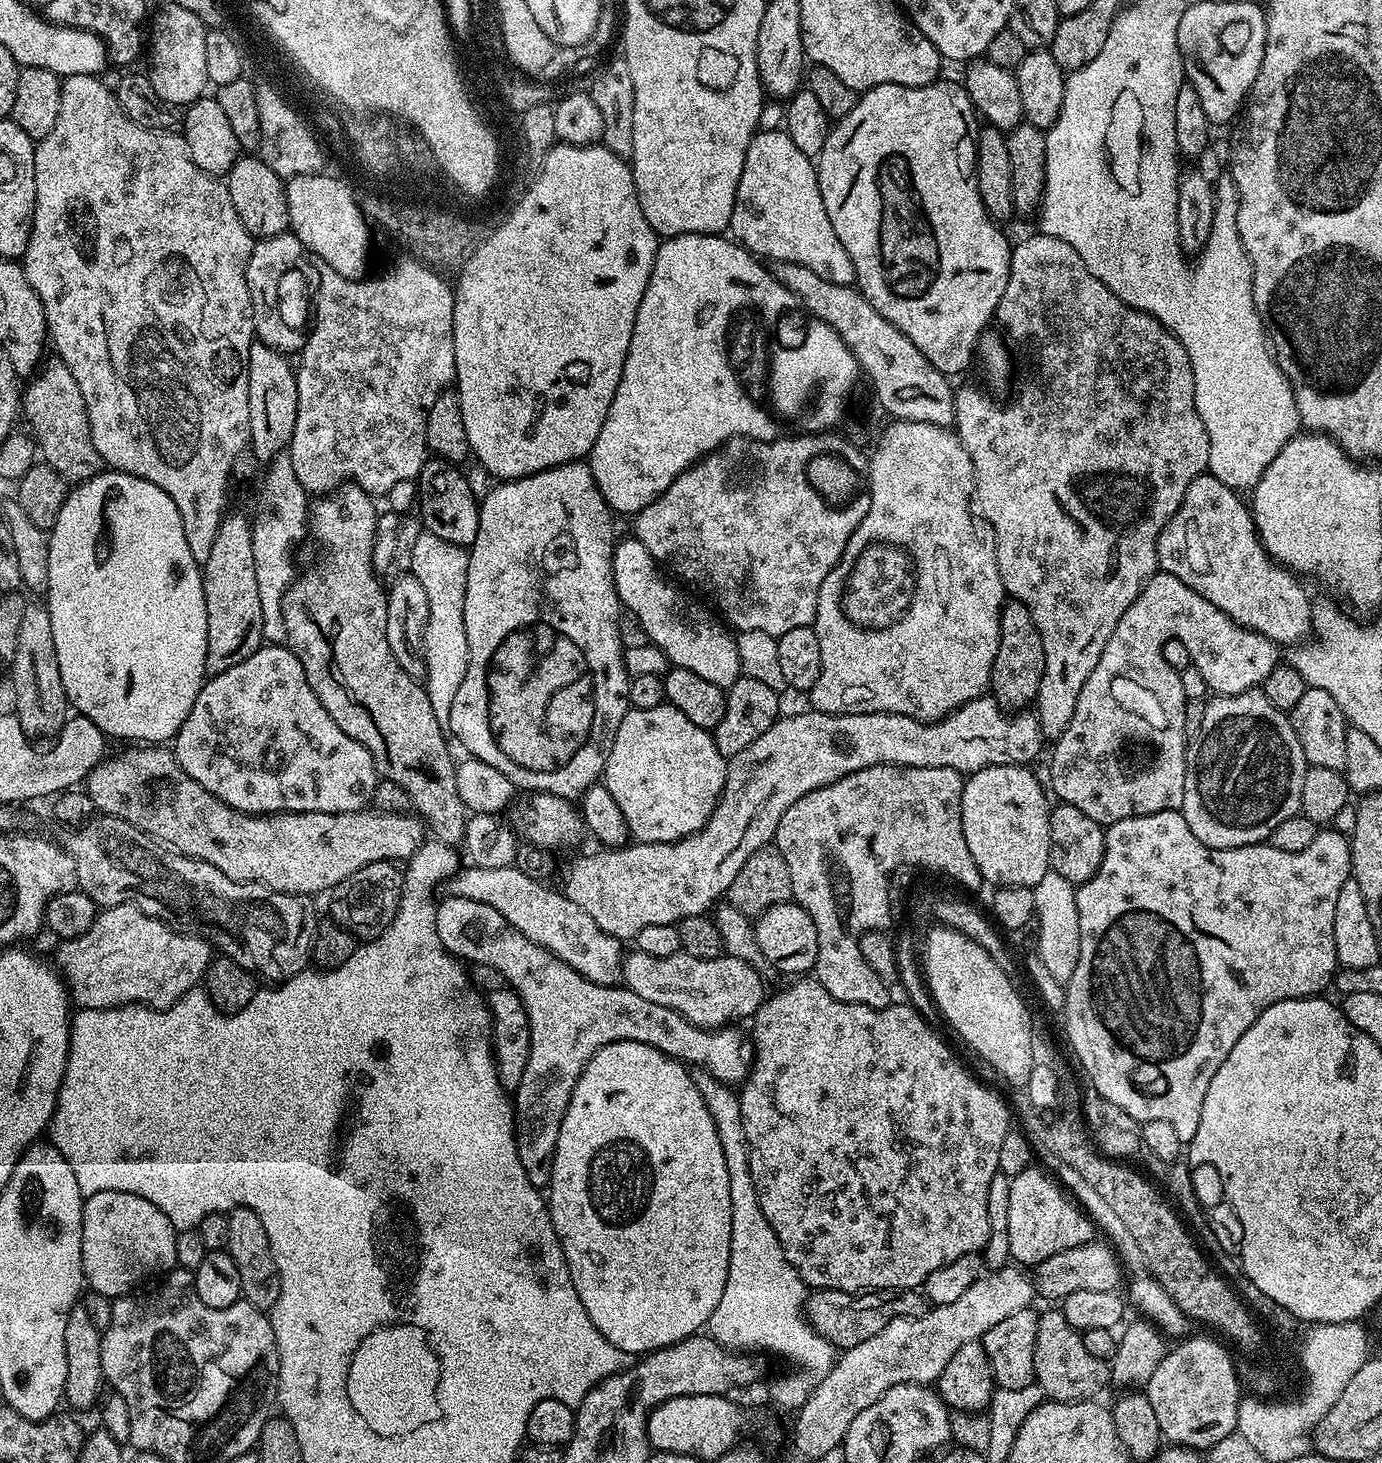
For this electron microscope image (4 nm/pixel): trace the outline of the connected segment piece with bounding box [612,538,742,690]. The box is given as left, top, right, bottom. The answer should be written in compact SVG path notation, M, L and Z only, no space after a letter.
M629 538L613 547L612 573L621 605L632 611L631 619L637 620L642 630L646 630L650 643L666 654L669 665L694 670L706 682L714 682L714 686L725 690L742 675L736 636L727 627L719 628L717 617L712 617L698 601L680 597L679 590L663 576L661 565L640 540Z

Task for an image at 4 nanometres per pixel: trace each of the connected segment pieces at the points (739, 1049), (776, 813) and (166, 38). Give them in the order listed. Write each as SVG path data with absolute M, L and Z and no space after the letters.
M457 896L444 898L444 901L436 904L436 929L445 952L460 962L473 960L476 964L485 964L486 967L493 968L502 979L508 980L507 987L516 993L516 997L526 1010L530 1030L530 1050L526 1066L522 1070L522 1078L514 1089L514 1127L518 1162L522 1162L522 1170L526 1170L535 1188L547 1189L552 1179L552 1159L558 1146L558 1134L562 1130L562 1122L566 1118L574 1086L590 1058L594 1058L594 1054L598 1054L598 1050L602 1050L607 1044L613 1044L616 1040L633 1040L645 1044L685 1065L704 1068L714 1078L729 1086L743 1085L744 1079L748 1076L754 1053L749 1037L745 1033L743 1036L736 1029L739 1027L725 1026L713 1030L699 1028L698 1025L691 1024L682 1014L670 1010L670 1006L649 1002L646 998L634 994L634 990L627 986L590 982L582 974L578 974L578 970L574 970L554 954L530 942L530 938L514 930L514 926L510 926L510 922L506 922L506 918L502 918L502 914L494 910L494 906L486 906L486 902L474 902L470 898Z
M988 694L966 702L940 720L915 720L889 712L847 712L833 716L831 712L807 711L801 716L781 715L774 726L762 734L762 738L754 738L746 750L728 760L726 786L710 814L708 825L701 832L669 844L632 842L623 848L596 850L600 852L580 856L564 872L564 896L577 906L582 906L582 910L586 910L586 914L590 914L590 918L594 918L594 922L598 922L606 934L617 936L621 942L628 942L646 926L677 925L691 916L705 915L727 893L730 882L734 882L746 858L750 858L754 850L767 848L773 843L782 814L786 814L786 810L790 810L798 798L816 788L879 764L949 768L961 774L971 774L991 764L1028 766L1037 759L1035 756L1039 754L1042 743L1040 723L1031 711L1020 710L1009 714Z
M168 3L150 22L150 70L148 77L154 90L163 101L175 108L196 103L208 90L206 74L207 25L193 11Z

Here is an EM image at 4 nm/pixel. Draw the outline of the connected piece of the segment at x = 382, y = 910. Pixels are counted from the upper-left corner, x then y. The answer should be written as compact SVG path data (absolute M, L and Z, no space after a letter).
M391 860L370 862L370 866L362 866L350 874L338 886L331 889L332 901L328 904L327 915L338 926L352 933L357 941L375 940L392 925L392 919L400 909L400 894L404 891L404 877L401 869Z

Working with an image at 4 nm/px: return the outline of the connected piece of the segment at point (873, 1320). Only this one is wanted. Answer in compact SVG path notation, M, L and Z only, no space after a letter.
M822 1288L807 1297L806 1317L814 1331L826 1342L836 1350L843 1350L866 1342L866 1338L874 1338L874 1334L878 1334L882 1326L894 1322L894 1318L921 1316L929 1307L923 1291L915 1288L882 1288L857 1293Z

